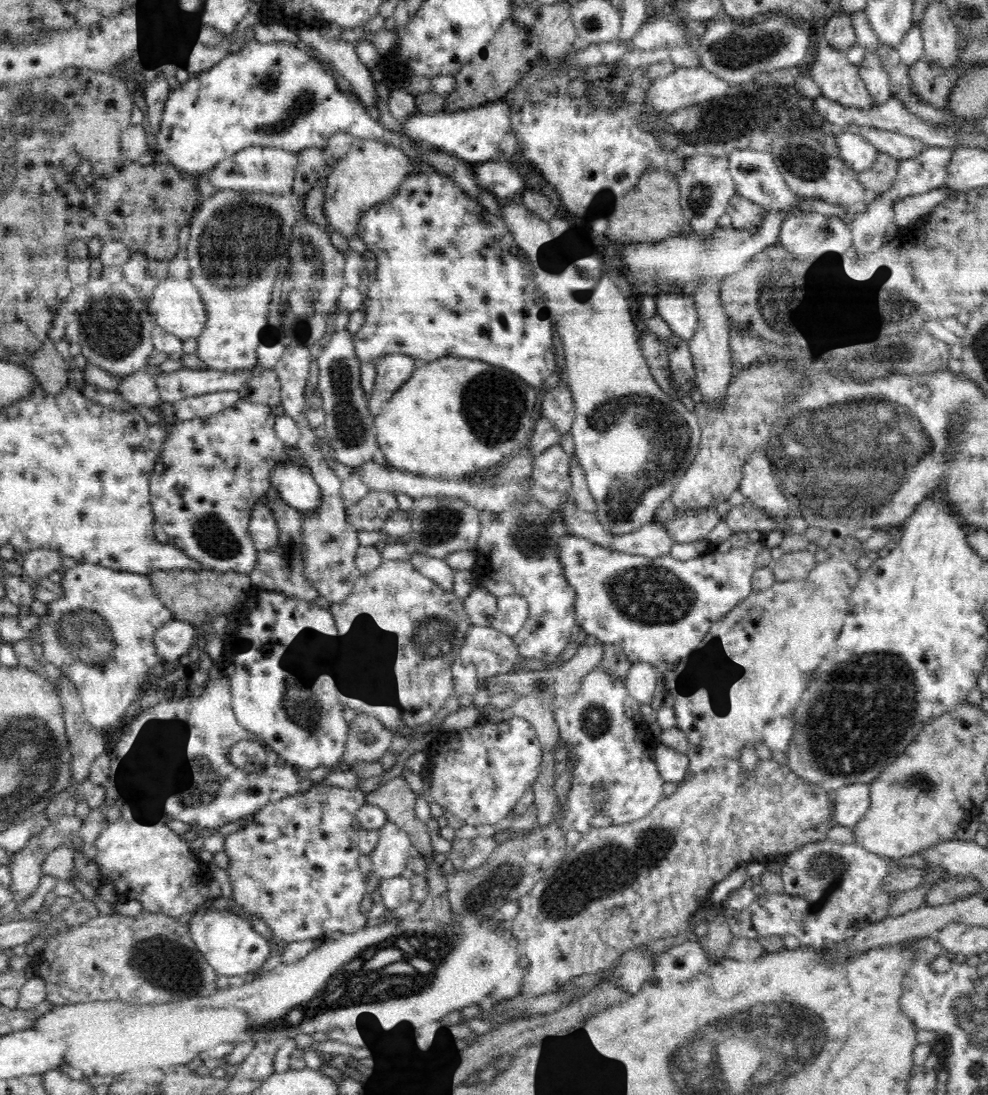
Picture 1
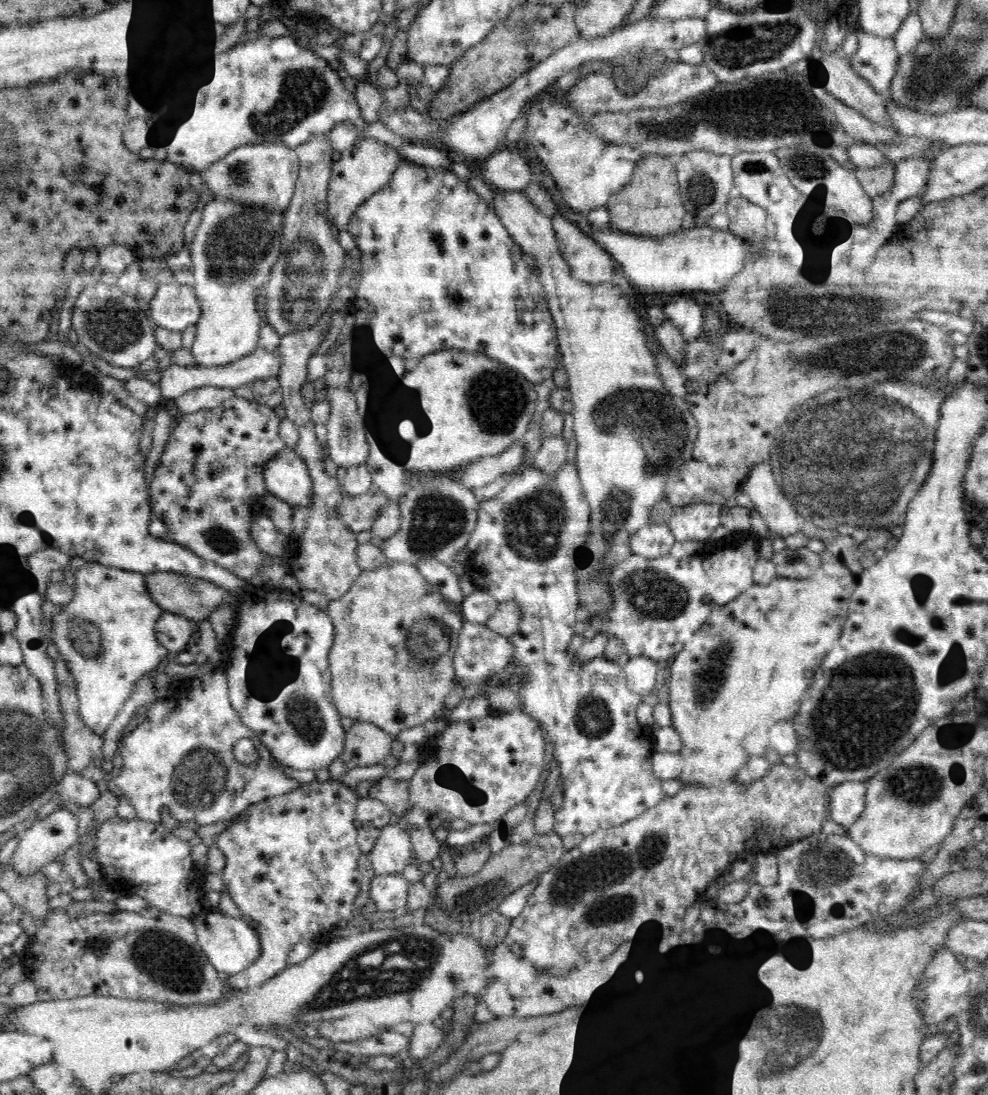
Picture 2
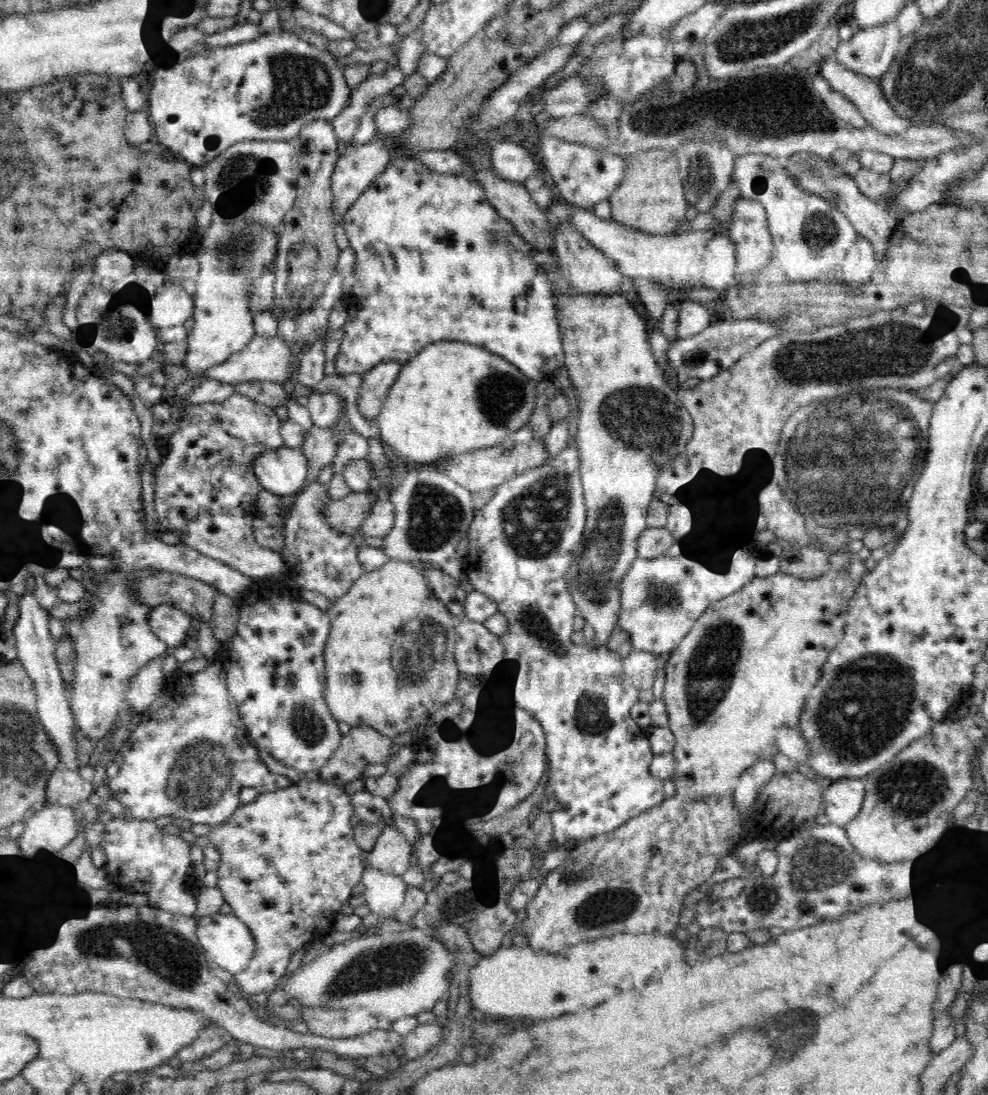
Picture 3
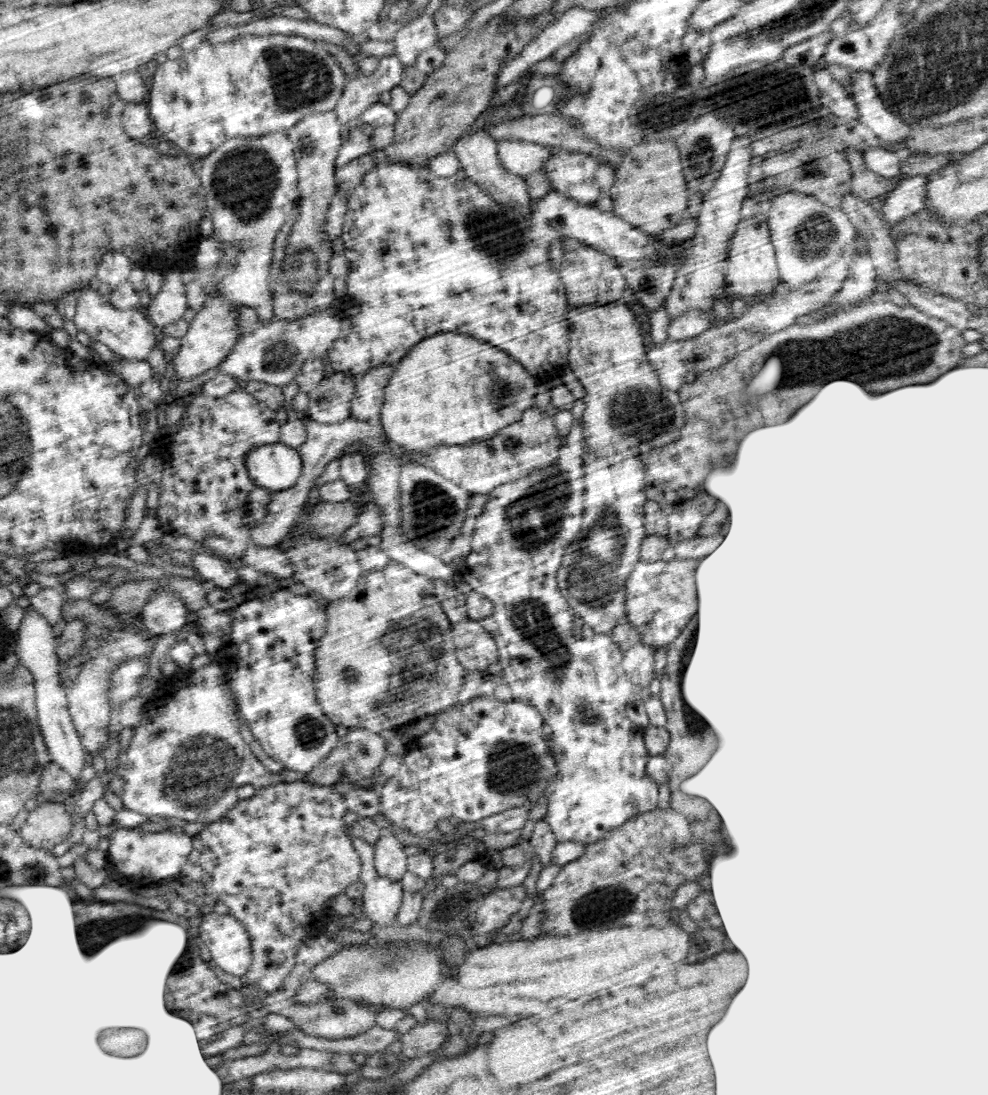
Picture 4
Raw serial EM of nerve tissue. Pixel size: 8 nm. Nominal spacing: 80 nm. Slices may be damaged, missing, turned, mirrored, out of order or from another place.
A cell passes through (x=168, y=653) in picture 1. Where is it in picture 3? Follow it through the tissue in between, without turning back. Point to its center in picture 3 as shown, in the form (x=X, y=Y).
(x=169, y=623)

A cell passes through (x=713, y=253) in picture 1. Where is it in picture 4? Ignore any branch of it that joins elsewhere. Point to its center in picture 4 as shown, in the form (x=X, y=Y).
(x=427, y=255)

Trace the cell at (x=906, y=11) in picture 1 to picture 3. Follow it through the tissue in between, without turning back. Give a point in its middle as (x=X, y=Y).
(x=875, y=6)

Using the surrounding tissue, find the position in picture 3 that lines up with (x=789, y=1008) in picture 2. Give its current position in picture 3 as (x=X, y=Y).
(x=789, y=1008)

